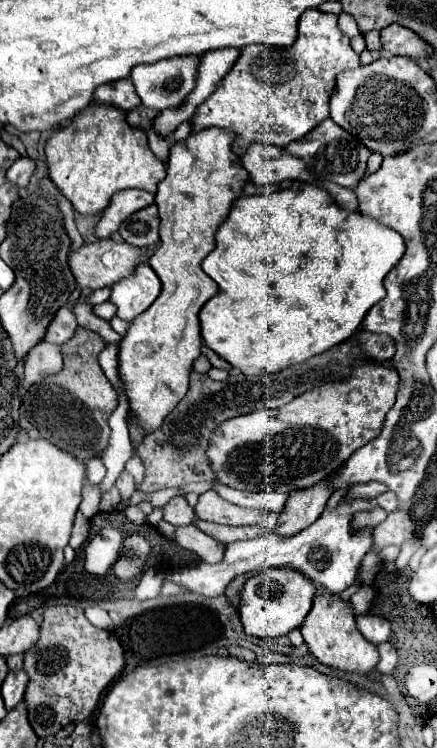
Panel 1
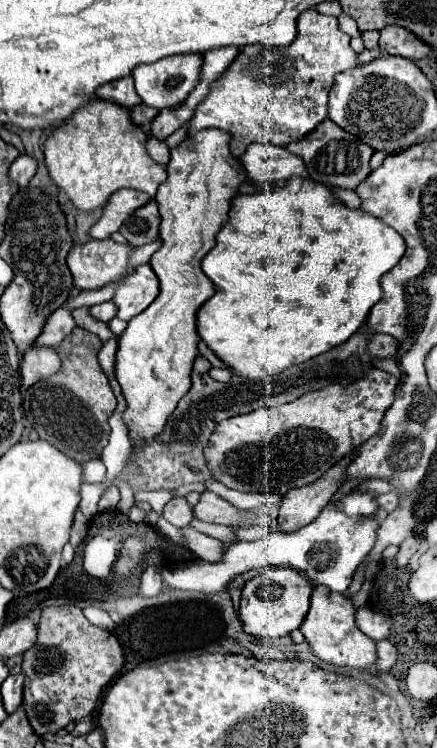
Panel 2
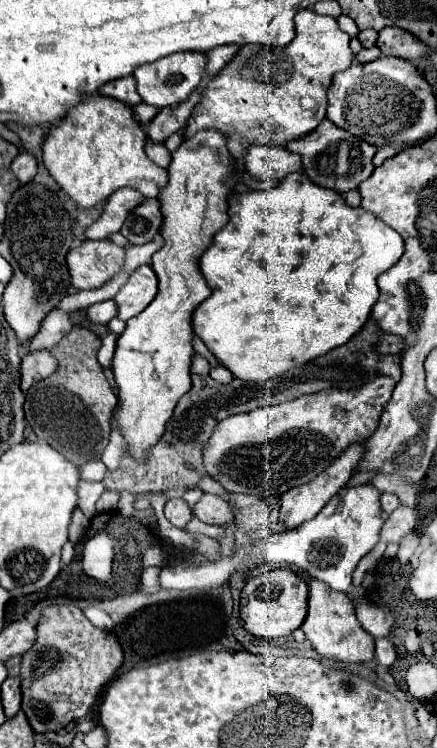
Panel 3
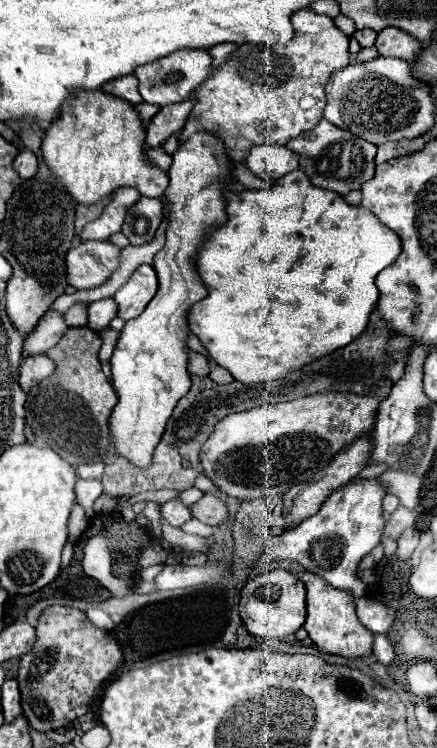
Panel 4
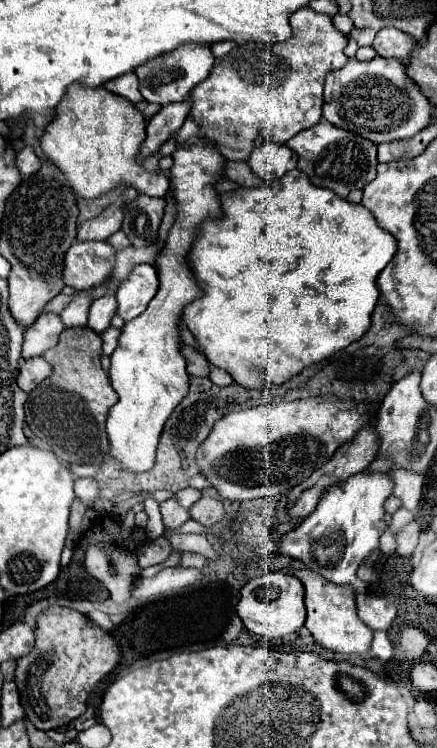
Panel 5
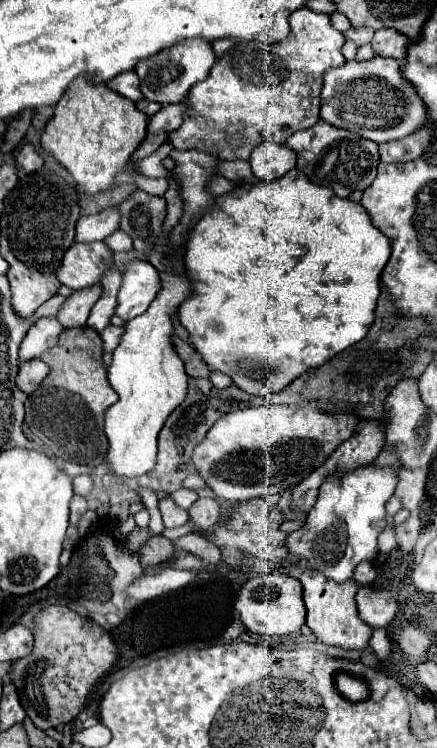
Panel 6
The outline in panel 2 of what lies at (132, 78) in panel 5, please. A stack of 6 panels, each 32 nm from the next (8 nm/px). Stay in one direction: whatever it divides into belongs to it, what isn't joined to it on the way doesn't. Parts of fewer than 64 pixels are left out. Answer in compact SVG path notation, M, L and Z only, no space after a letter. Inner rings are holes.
M124 76L124 80L112 80L112 84L104 84L104 88L96 90L96 96L104 98L104 100L118 102L126 108L134 108L136 104L142 102L140 96L136 94L132 76Z

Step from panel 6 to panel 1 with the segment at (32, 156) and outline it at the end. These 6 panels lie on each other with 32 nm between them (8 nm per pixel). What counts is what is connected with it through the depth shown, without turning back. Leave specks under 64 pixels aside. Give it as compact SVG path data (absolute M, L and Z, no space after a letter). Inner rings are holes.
M22 156L22 158L18 158L18 160L10 166L6 178L8 178L12 184L18 184L20 188L26 188L28 182L30 182L30 176L34 174L34 170L36 170L34 160L30 160L28 156Z

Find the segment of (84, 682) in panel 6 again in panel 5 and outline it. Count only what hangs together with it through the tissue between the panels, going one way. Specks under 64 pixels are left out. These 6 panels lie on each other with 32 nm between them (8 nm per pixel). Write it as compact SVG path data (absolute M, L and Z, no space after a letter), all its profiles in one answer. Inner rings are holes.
M50 606L42 610L36 616L34 636L36 636L36 644L34 644L32 654L16 662L14 682L18 686L20 702L26 712L26 718L30 718L38 730L46 732L52 728L62 728L86 712L88 696L92 694L96 684L116 668L120 660L120 650L116 646L116 640L106 630L96 626L90 618L86 618L78 610L72 610L66 606Z

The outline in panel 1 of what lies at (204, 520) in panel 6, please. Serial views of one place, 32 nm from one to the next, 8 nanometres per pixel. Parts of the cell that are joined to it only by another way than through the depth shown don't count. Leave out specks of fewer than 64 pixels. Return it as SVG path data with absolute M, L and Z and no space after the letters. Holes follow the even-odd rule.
M214 490L200 494L200 500L194 512L200 520L228 524L228 526L252 526L252 524L258 524L262 516L260 510L248 510L248 508L240 508L240 506L226 502Z

